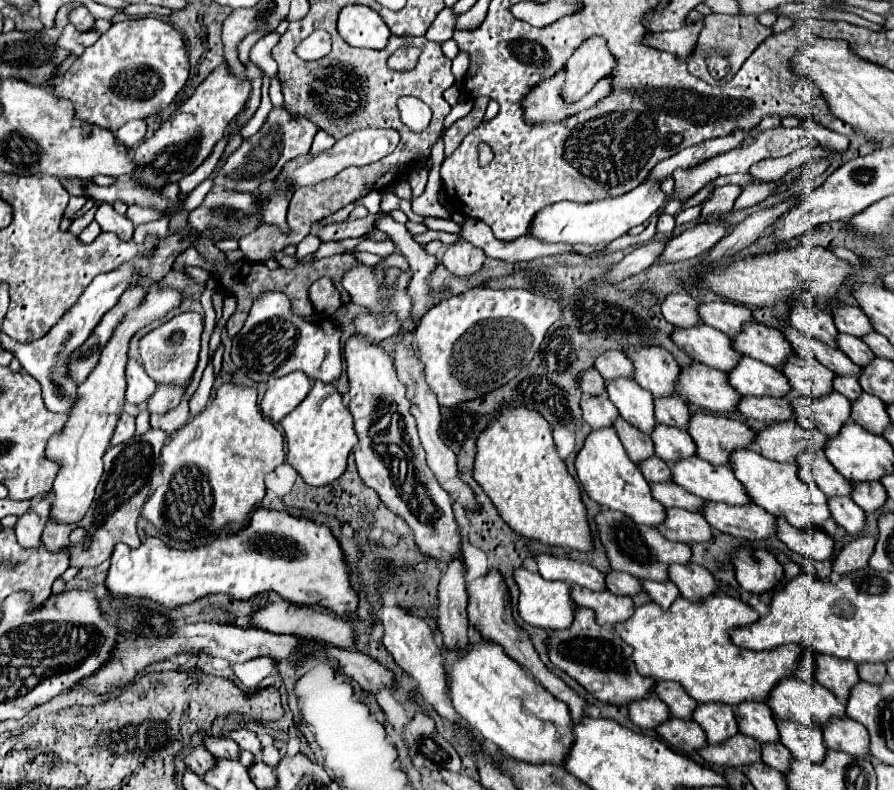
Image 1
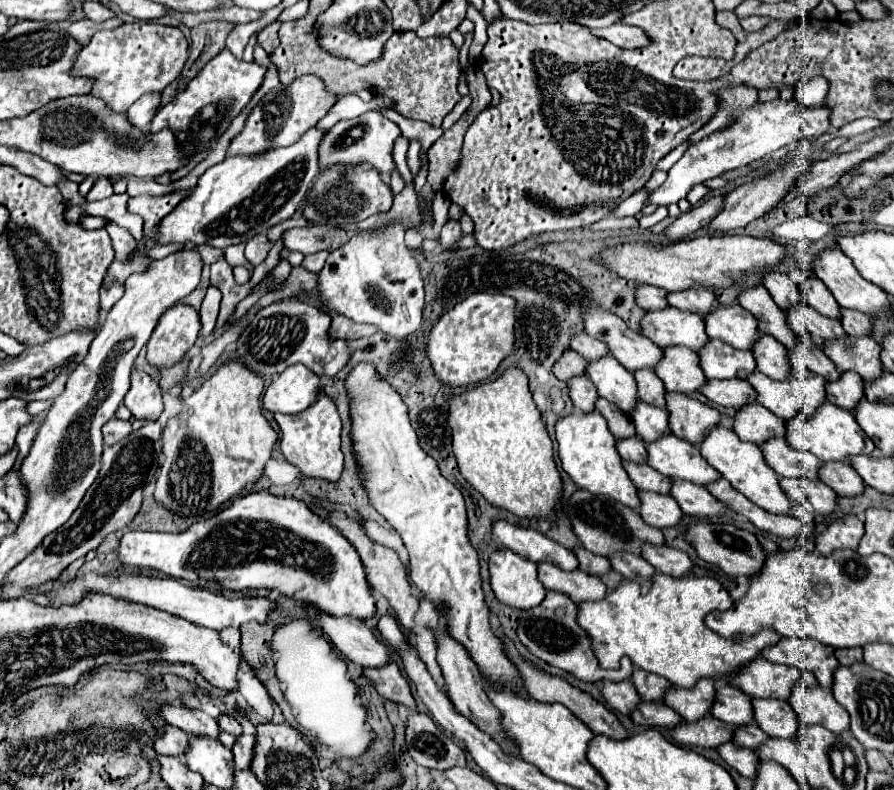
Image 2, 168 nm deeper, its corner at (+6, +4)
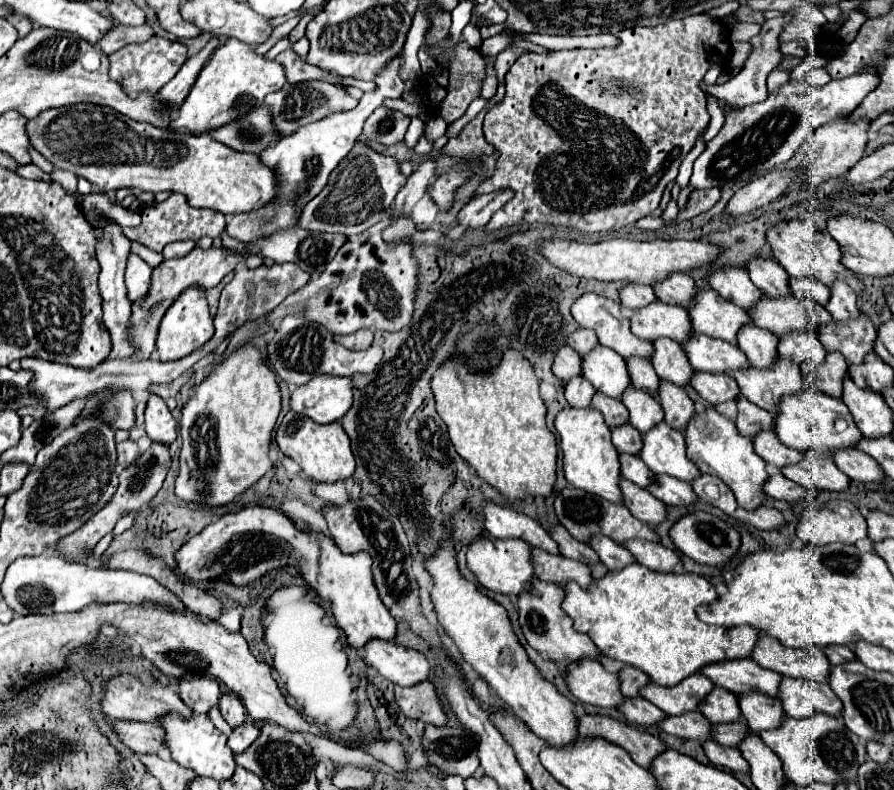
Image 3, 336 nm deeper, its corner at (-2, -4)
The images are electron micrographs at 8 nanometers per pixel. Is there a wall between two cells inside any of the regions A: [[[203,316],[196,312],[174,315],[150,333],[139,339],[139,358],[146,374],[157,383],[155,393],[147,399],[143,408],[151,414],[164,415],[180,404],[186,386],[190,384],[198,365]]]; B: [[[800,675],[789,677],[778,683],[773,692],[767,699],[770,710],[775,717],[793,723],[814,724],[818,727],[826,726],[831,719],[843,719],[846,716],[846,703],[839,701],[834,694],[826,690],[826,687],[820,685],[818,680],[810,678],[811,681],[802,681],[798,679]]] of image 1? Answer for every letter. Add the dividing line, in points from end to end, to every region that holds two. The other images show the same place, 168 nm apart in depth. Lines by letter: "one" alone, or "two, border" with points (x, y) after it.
A: two, border (157, 385), (173, 384), (179, 387), (185, 386)
B: one

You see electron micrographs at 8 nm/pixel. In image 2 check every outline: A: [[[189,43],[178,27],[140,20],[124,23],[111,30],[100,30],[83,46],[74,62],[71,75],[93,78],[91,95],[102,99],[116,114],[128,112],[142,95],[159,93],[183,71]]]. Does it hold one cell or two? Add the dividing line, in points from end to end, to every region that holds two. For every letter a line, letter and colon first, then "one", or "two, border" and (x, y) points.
A: one

